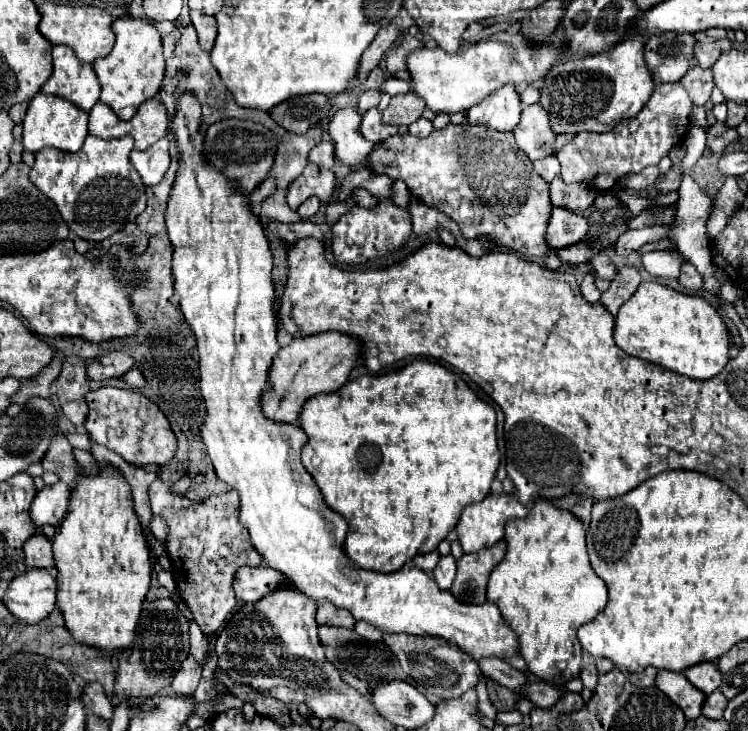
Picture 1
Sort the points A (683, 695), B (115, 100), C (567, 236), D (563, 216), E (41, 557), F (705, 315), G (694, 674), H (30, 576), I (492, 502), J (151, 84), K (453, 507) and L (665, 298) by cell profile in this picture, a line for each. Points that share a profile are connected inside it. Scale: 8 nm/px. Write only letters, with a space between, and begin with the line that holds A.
A
B J
C D
E
F L
G
H
I
K

